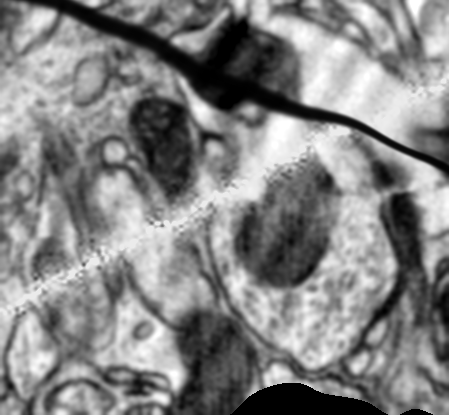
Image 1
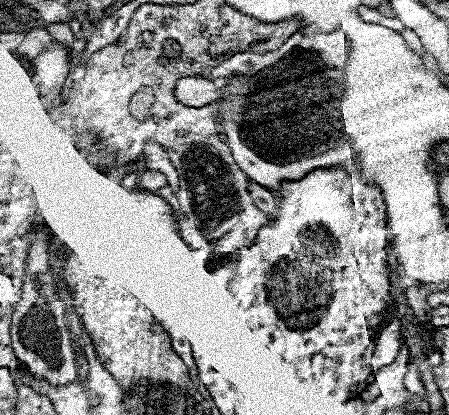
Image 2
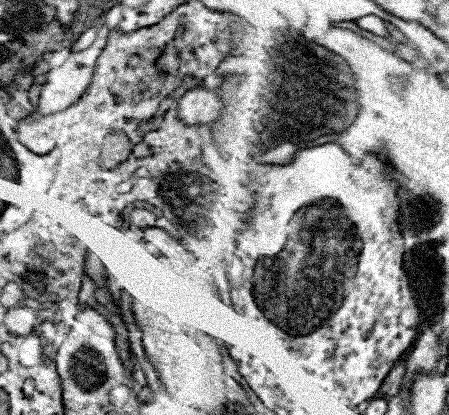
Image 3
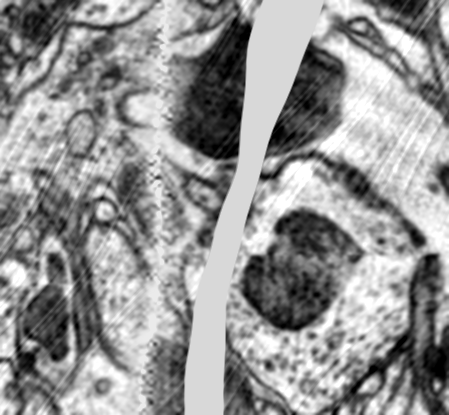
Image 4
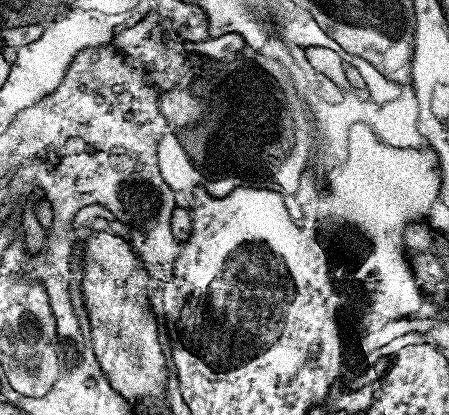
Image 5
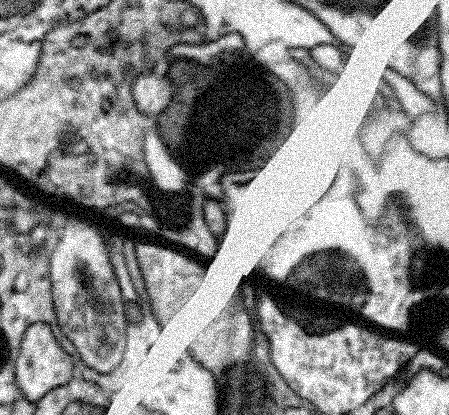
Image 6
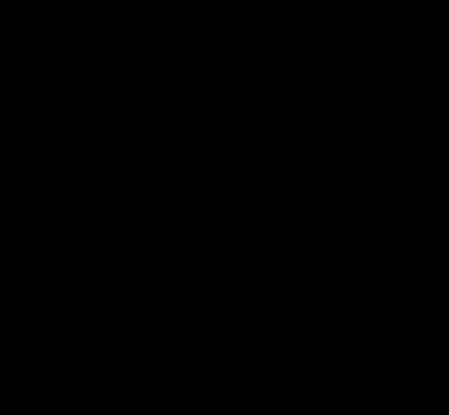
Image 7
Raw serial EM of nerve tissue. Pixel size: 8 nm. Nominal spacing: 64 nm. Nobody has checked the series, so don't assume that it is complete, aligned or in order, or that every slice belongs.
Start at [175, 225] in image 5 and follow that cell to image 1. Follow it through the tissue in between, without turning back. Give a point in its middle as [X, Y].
[215, 153]

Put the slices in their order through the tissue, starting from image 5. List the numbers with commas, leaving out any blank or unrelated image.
5, 6, 3, 1, 4, 2

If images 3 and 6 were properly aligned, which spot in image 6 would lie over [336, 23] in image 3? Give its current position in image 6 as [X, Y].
[292, 47]

